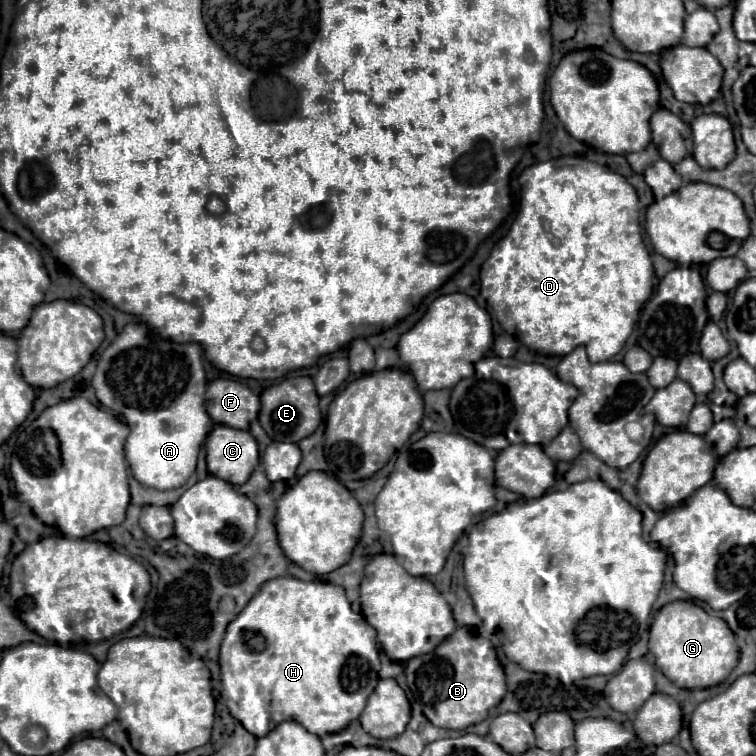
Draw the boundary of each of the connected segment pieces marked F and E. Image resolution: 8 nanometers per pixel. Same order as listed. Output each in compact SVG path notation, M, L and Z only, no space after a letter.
M218 378L208 384L206 408L216 424L228 424L230 428L248 430L250 422L258 418L256 394L238 380Z
M310 376L286 378L280 384L266 388L260 396L260 402L260 424L266 430L266 434L278 442L300 442L302 438L310 436L322 420L318 408L318 394L314 390L314 382Z

